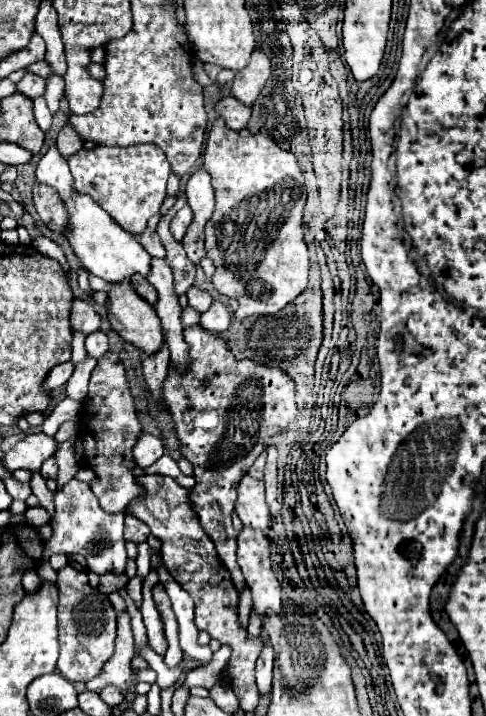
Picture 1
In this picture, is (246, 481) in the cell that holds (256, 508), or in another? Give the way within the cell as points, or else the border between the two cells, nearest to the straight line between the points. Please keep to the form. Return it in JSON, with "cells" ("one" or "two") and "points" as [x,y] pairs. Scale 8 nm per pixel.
{"cells":"one","points":[[248,495]]}

